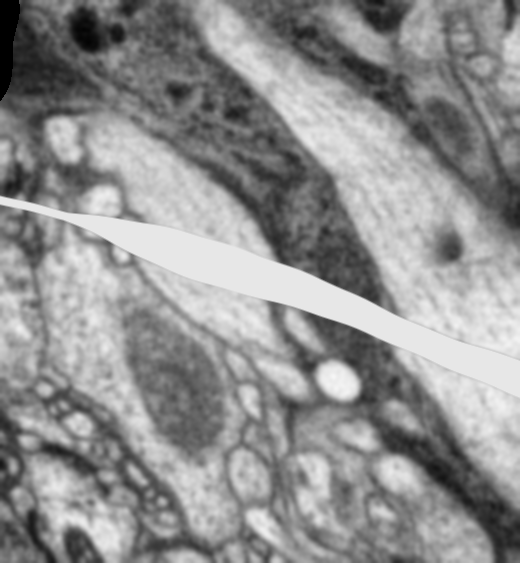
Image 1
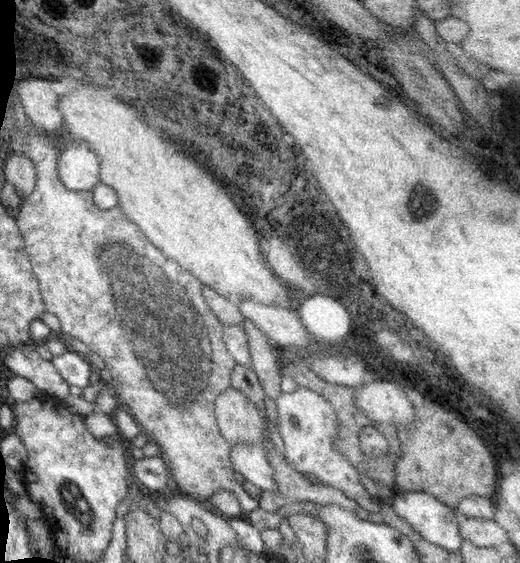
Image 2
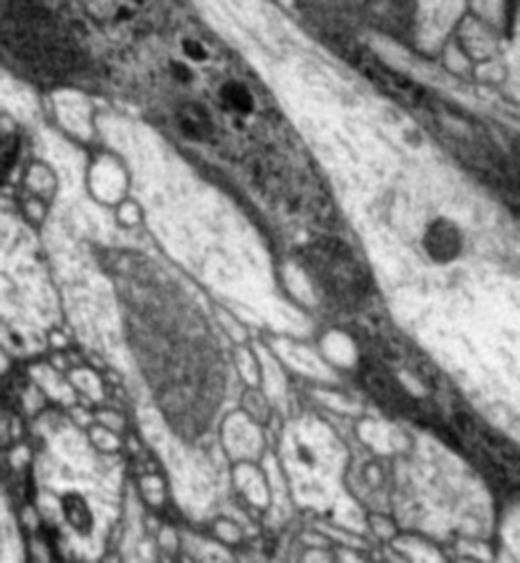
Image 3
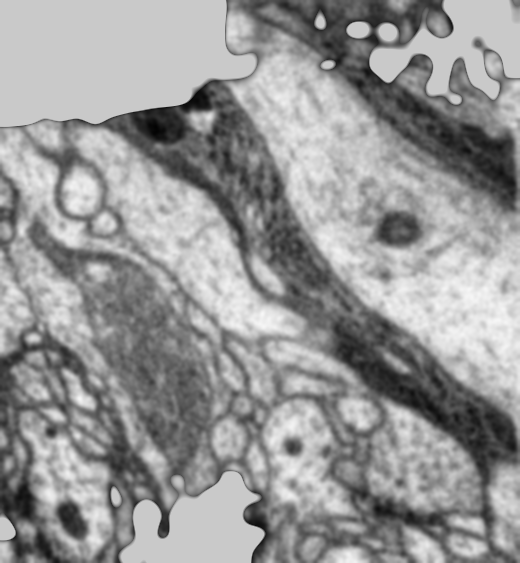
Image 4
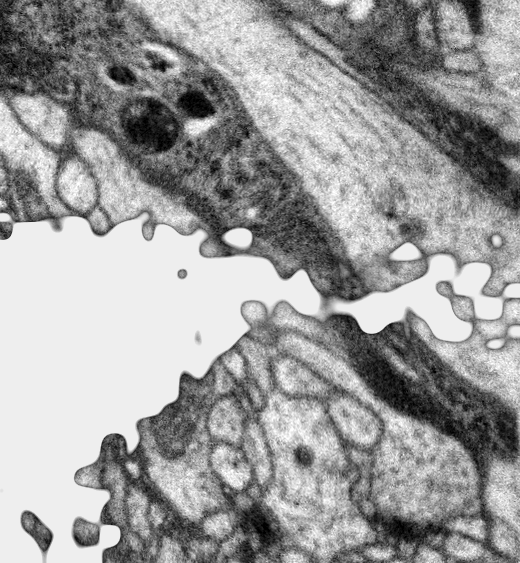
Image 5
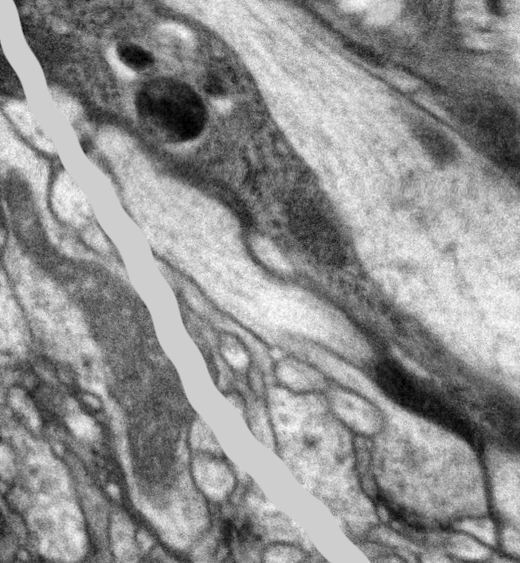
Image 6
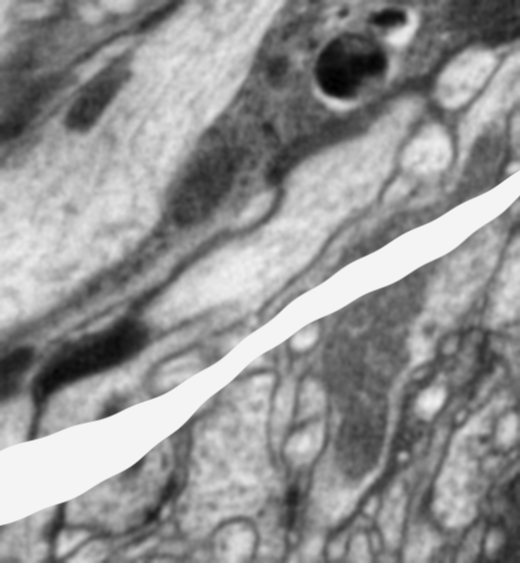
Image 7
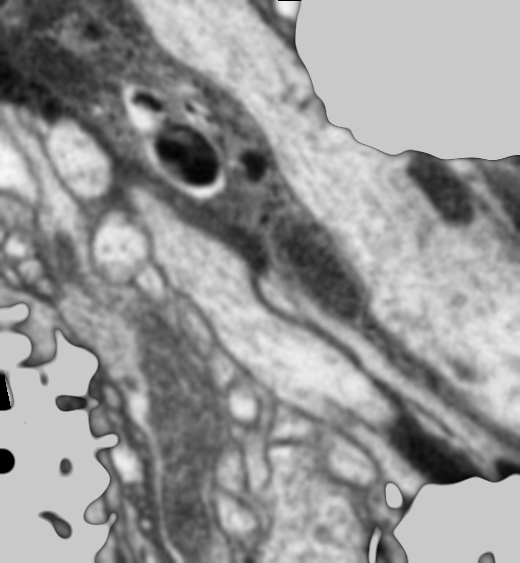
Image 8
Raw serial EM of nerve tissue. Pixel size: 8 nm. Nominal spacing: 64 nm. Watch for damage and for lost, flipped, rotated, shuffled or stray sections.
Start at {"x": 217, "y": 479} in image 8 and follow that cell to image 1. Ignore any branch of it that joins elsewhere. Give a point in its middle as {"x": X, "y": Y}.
{"x": 251, "y": 479}

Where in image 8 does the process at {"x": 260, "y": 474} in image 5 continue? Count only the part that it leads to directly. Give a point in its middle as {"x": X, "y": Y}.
{"x": 253, "y": 448}

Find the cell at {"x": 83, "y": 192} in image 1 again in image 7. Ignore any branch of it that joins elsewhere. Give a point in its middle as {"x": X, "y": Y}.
{"x": 428, "y": 154}

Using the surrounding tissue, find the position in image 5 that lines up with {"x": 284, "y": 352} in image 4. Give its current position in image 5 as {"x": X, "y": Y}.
{"x": 280, "y": 342}

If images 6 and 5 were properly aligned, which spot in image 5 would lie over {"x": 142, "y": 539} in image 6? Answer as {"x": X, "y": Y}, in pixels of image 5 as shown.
{"x": 156, "y": 510}

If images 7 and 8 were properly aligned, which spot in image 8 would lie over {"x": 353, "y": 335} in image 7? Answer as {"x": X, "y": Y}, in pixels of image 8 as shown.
{"x": 196, "y": 403}

